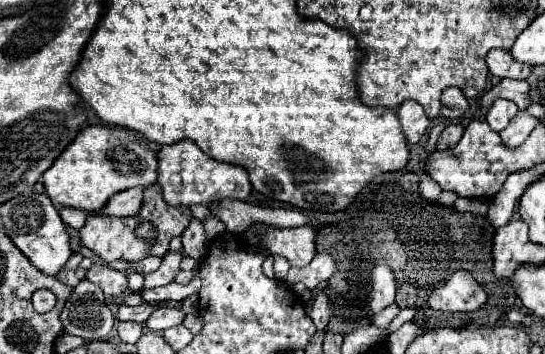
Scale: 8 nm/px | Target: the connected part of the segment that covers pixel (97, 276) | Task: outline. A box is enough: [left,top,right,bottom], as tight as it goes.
[89,263,127,295]

